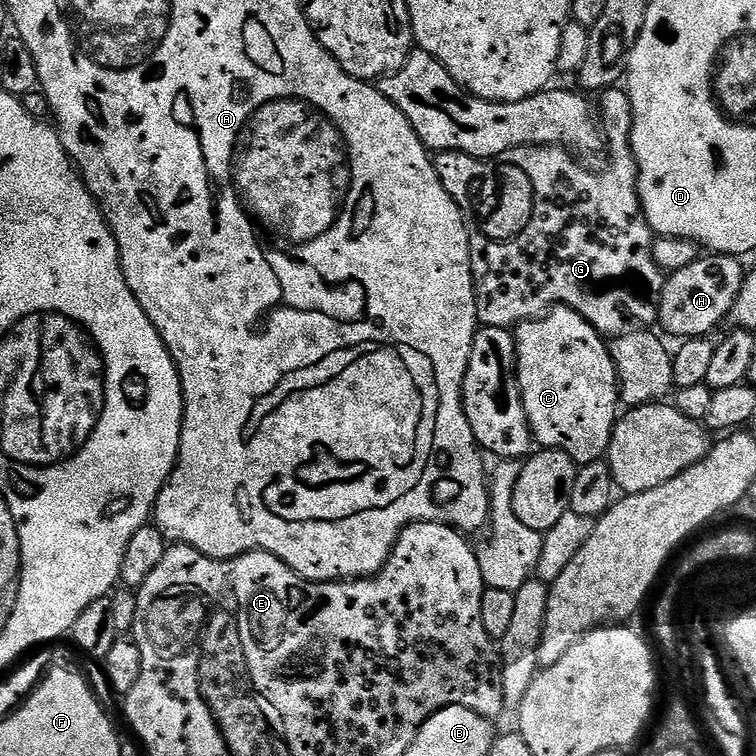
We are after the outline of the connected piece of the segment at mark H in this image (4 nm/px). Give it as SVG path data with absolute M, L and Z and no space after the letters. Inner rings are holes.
M704 254L690 266L671 273L664 281L658 305L658 324L672 336L704 338L711 328L719 326L732 315L732 307L744 286L746 268L735 256Z

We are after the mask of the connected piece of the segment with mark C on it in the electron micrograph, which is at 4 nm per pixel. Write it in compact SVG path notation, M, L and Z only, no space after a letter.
M563 306L553 307L551 310L545 312L544 315L536 317L535 320L525 320L524 323L517 324L514 329L514 335L516 337L516 377L520 383L524 413L532 431L533 441L541 449L557 448L566 454L570 454L570 458L574 458L577 465L580 466L589 464L595 460L605 459L608 447L610 446L611 434L618 419L616 408L619 409L621 407L620 379L616 376L616 367L612 361L612 353L609 345L606 343L605 337L601 336L600 331L593 324L586 322L586 318L582 318L582 314L578 314L572 308L565 308Z

